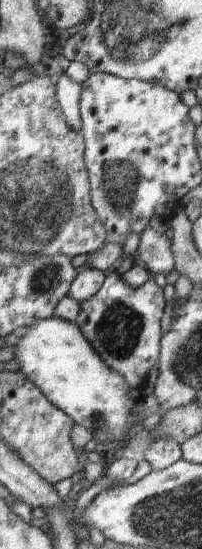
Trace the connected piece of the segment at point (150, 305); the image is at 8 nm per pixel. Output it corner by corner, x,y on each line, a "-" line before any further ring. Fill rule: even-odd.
112,269
107,273
99,291
80,303
75,320
94,352
107,364
107,368
125,380
133,399
142,396
144,380
149,370
159,362
161,352
161,319
166,306
164,290
157,286
153,275
139,287
125,284
122,276

